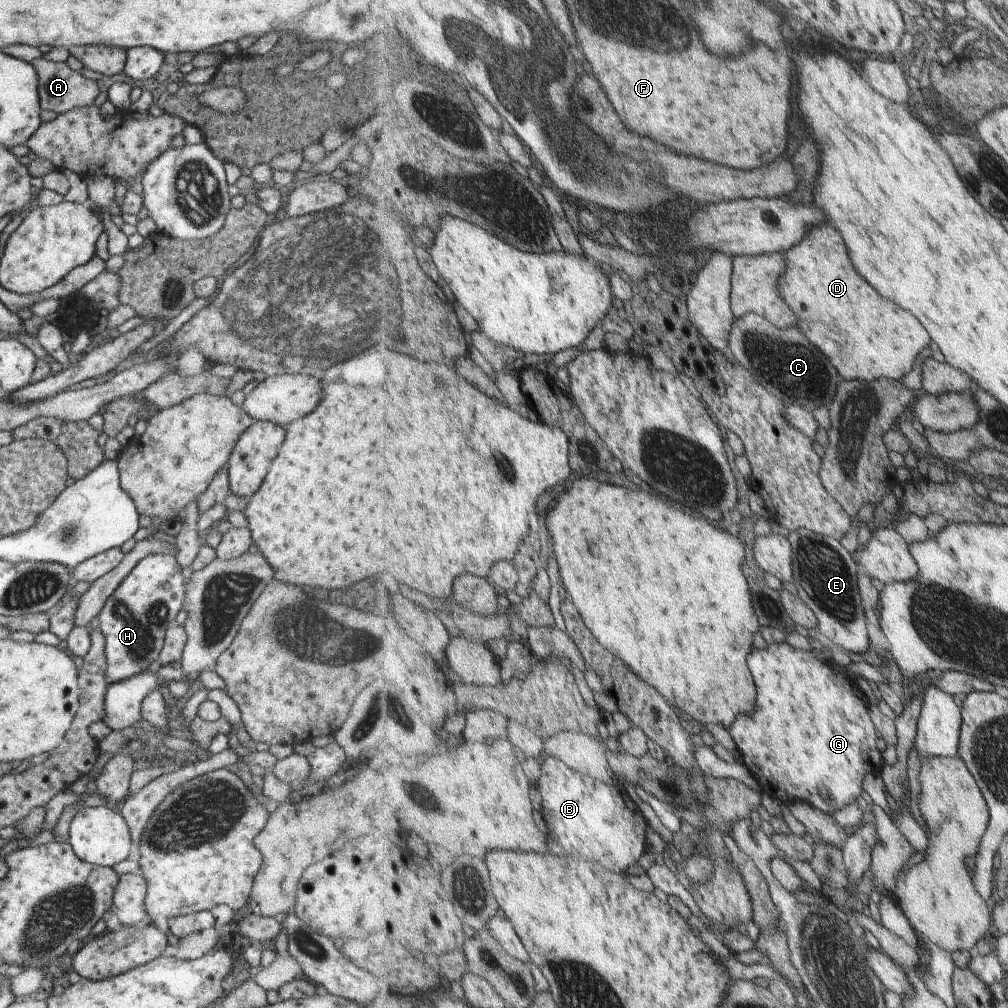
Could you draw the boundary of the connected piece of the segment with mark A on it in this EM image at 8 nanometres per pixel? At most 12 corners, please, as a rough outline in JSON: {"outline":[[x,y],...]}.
{"outline":[[36,58],[41,109],[91,106],[99,88],[67,64]]}

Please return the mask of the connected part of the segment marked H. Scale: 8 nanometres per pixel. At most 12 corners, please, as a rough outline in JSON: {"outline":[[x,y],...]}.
{"outline":[[173,554],[135,562],[95,618],[109,688],[147,669],[182,608]]}

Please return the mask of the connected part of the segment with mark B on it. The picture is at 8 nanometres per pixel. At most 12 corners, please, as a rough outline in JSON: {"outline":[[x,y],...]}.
{"outline":[[544,756],[551,853],[623,873],[649,824],[619,782]]}

